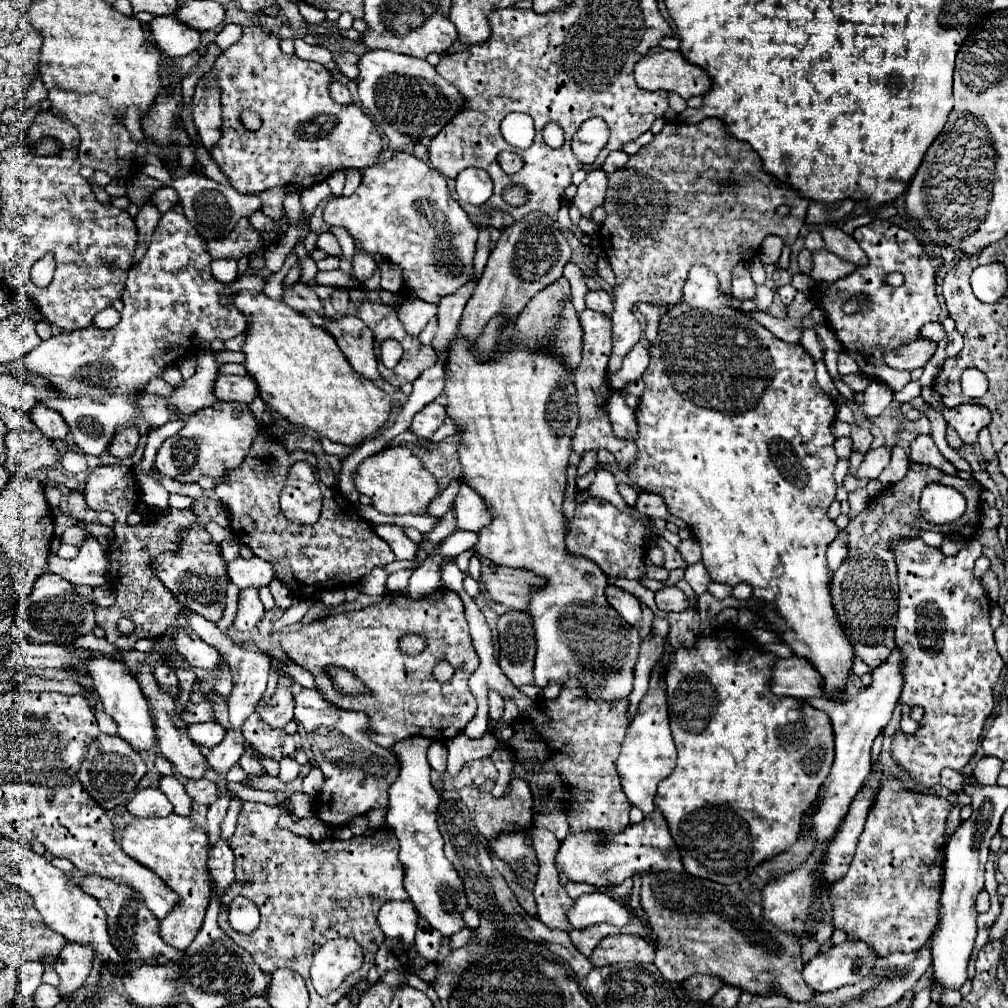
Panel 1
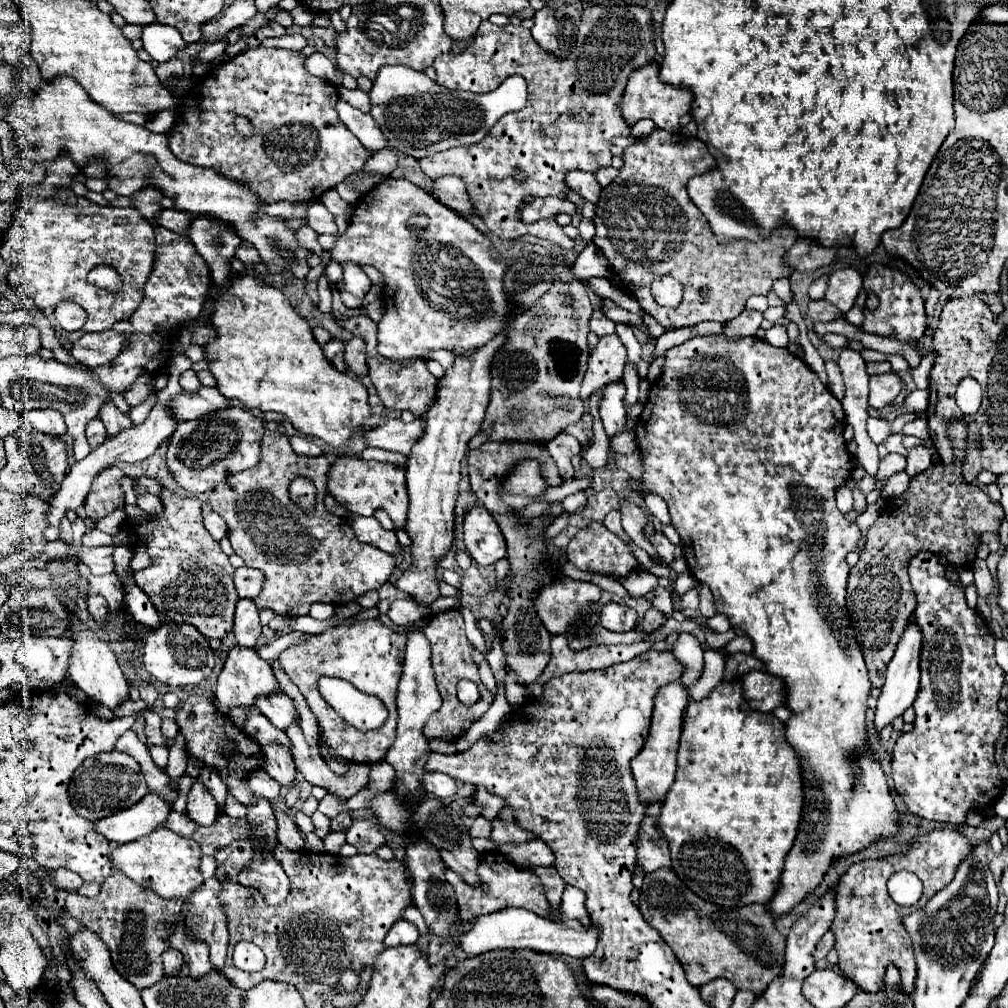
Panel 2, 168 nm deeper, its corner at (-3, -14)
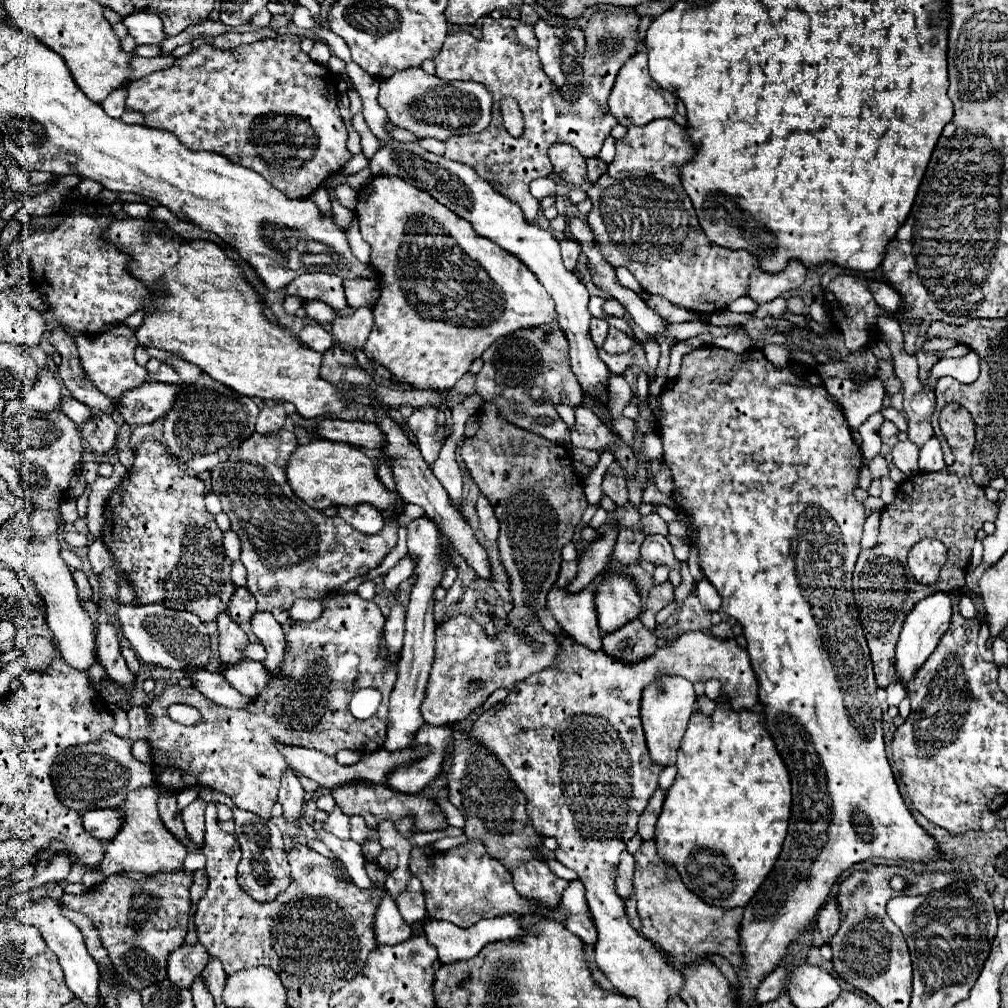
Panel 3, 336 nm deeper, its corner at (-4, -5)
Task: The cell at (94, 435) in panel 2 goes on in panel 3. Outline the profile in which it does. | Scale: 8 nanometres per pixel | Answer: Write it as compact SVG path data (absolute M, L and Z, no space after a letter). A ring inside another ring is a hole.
M65 398L61 402L61 410L75 422L75 424L85 424L89 418L93 418L93 410L85 406L83 402L77 402L75 398Z

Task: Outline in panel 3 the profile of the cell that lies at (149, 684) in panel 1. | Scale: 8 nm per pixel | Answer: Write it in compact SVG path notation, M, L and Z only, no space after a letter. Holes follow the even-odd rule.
M197 798L197 800L193 800L181 812L181 818L183 818L183 824L187 828L187 834L191 836L191 840L195 844L203 844L203 834L205 834L205 806L207 806L207 802L203 798Z

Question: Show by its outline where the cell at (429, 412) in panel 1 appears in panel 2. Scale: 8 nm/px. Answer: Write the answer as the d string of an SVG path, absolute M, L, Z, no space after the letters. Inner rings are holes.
M386 419L378 427L364 433L368 447L378 447L394 453L408 455L412 445L424 435L424 421L414 419L410 423L404 423L400 419Z

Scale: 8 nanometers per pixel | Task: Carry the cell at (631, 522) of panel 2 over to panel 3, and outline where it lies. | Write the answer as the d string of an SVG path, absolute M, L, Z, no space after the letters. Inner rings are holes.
M605 476L603 480L603 492L619 506L629 504L629 488L627 480L621 476Z

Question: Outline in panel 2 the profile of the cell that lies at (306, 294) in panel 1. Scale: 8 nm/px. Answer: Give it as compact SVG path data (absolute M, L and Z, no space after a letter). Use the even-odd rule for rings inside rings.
M352 337L348 347L344 347L344 359L348 365L348 373L354 377L366 375L366 359L364 359L364 339Z

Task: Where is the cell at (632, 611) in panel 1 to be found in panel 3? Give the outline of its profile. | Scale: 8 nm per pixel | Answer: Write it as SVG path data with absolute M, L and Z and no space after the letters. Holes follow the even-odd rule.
M609 572L597 588L595 606L599 614L599 628L615 632L641 614L641 598L637 586L629 576Z

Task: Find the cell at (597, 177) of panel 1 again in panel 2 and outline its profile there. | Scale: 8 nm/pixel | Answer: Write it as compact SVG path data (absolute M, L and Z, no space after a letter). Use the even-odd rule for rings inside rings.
M568 171L564 177L564 183L568 189L576 191L580 197L584 197L590 203L596 203L600 197L602 187L598 185L598 181L594 179L592 173L584 173L584 171Z

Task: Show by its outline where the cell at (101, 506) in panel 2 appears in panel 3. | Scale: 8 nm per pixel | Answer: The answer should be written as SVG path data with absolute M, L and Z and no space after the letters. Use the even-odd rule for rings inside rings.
M97 414L93 416L91 422L81 426L81 434L85 436L93 454L99 460L103 460L103 456L107 456L115 448L117 432L119 432L119 426L115 424L111 414Z

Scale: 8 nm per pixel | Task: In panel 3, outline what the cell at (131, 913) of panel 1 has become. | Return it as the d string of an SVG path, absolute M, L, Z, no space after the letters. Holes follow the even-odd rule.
M183 870L147 876L143 880L129 880L117 872L81 896L63 894L61 902L93 920L117 976L131 988L143 990L145 986L165 980L167 956L183 944L191 910L191 882L193 876Z

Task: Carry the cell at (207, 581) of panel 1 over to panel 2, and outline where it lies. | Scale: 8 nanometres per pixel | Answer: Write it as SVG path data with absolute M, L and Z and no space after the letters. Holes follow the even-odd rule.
M162 487L162 513L160 515L148 515L146 521L142 523L130 523L126 521L126 525L130 525L130 533L134 535L134 545L144 543L146 551L150 555L150 565L142 571L134 573L136 585L150 597L152 605L156 607L156 611L174 621L174 623L192 623L206 639L224 639L228 637L228 633L232 631L232 619L234 619L234 609L236 609L236 587L234 587L234 567L228 561L228 555L222 553L220 543L206 531L204 523L202 523L202 513L200 513L200 499L194 497L182 497L172 489Z

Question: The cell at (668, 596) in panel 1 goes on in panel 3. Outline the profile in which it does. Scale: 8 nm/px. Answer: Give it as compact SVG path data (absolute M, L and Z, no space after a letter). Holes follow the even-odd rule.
M635 618L635 622L625 624L621 630L605 634L603 646L605 646L605 654L625 662L635 662L655 652L657 638L651 630L643 626L639 618Z

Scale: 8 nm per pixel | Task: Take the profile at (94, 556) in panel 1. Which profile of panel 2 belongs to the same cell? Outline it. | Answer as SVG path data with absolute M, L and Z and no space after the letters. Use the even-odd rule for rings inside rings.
M102 595L88 597L88 613L94 617L94 621L106 623L108 621L108 603L106 603L106 599Z

